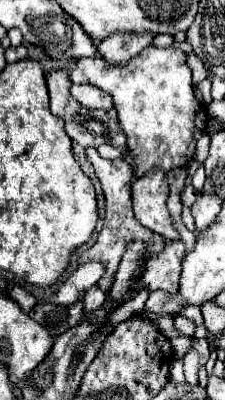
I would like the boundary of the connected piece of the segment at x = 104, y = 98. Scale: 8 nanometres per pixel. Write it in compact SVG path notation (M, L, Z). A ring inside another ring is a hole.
M71 85L71 93L73 97L87 109L103 109L109 111L113 107L113 99L109 93L97 89L95 85Z

